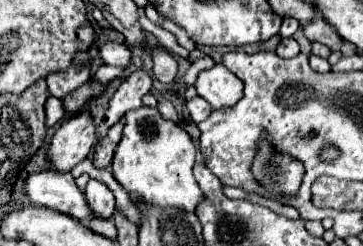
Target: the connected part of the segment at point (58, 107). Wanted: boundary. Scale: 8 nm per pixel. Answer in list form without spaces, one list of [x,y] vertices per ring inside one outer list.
[[[48,97],[48,101],[46,101],[46,125],[52,127],[52,125],[56,125],[62,117],[64,117],[62,99],[58,99],[58,97]]]

